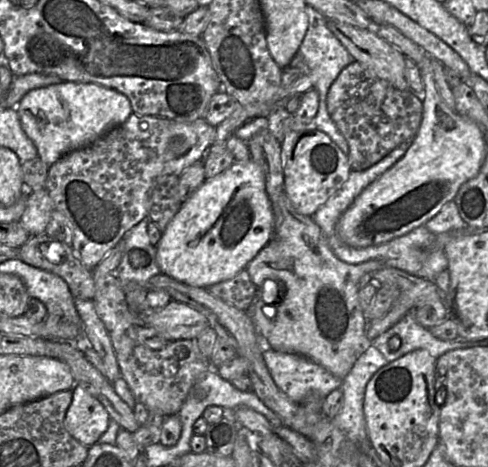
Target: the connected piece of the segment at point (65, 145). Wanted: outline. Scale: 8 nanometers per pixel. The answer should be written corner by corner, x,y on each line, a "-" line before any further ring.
61,82
33,89
24,95
16,110
22,129
34,143
38,157
48,166
64,155
92,144
114,127
123,124
132,113
130,101
122,93
95,83
79,82

